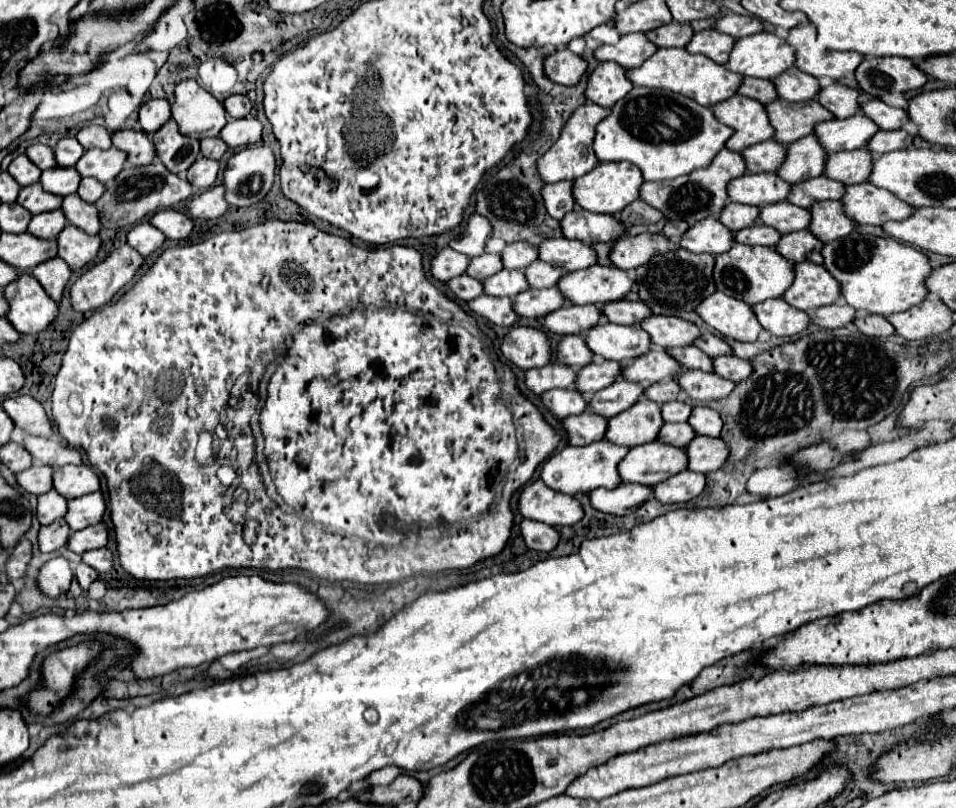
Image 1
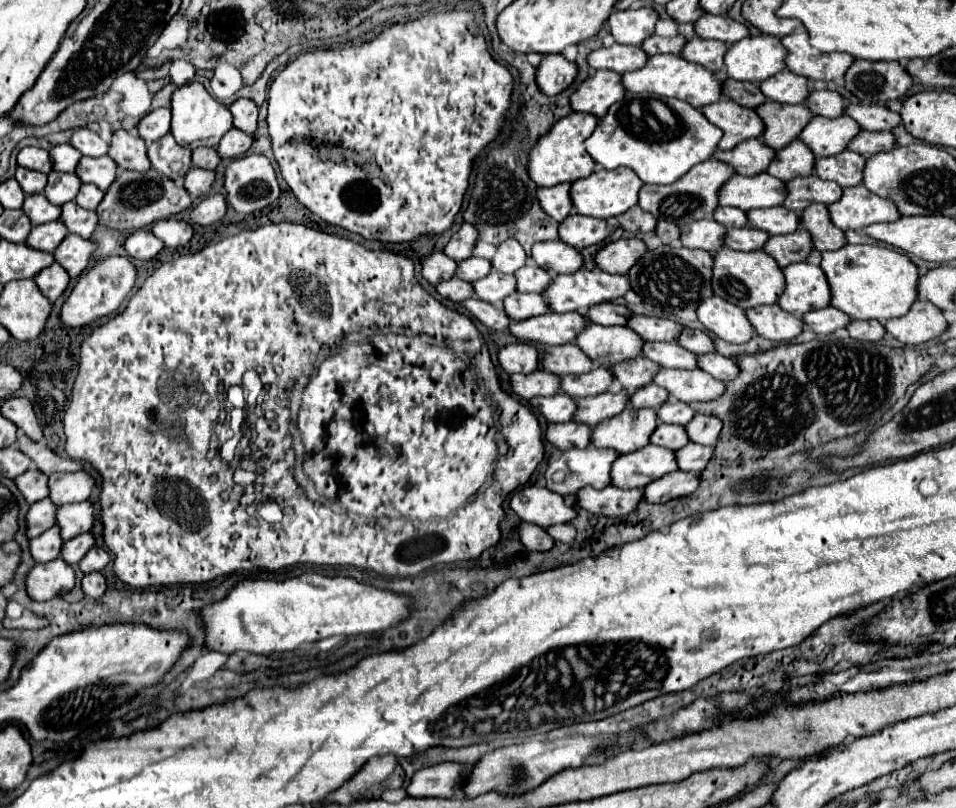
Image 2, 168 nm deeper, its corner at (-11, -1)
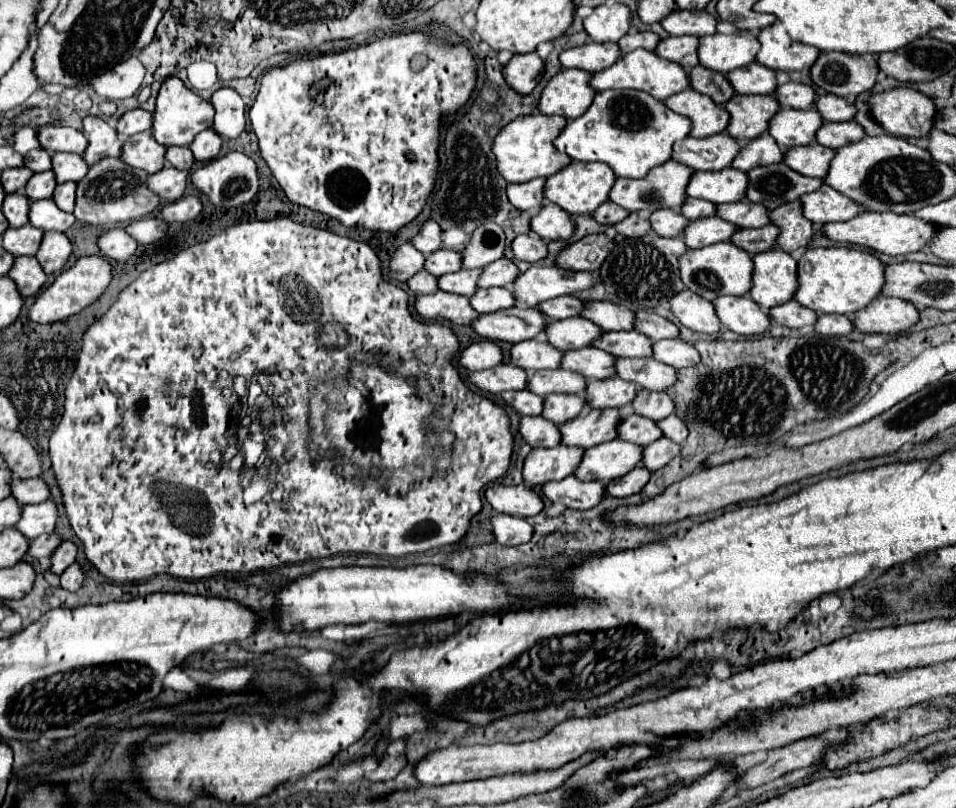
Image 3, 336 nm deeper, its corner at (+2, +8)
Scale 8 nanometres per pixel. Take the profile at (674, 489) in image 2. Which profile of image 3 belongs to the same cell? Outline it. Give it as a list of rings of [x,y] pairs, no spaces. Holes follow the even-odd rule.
[[[635,467],[633,471],[629,471],[627,475],[615,479],[615,481],[609,481],[605,485],[605,491],[613,497],[629,497],[629,495],[635,495],[635,493],[641,493],[641,489],[647,485],[649,481],[649,471],[647,469],[641,469],[641,467]]]

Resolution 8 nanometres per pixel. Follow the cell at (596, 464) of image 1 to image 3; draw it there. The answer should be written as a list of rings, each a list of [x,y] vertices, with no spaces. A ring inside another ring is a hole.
[[[557,445],[553,449],[531,449],[523,465],[525,485],[543,485],[543,481],[561,481],[573,475],[575,465],[579,465],[583,449],[571,449],[567,445]]]

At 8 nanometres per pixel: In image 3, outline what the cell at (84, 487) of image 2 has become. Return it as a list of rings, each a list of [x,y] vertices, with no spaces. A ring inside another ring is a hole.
[[[41,477],[35,479],[13,479],[11,483],[11,497],[15,497],[17,503],[41,503],[49,497],[49,489]]]

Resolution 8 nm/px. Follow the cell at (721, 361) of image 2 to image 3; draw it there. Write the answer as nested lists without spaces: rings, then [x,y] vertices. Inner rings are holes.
[[[661,339],[653,341],[651,345],[653,357],[657,361],[671,365],[675,369],[681,367],[691,367],[699,363],[699,353],[695,353],[695,347],[691,343],[685,343],[681,339]]]

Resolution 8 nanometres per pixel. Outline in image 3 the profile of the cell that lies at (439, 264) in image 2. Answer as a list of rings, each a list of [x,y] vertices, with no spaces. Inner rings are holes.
[[[405,243],[393,253],[389,261],[389,275],[397,281],[407,281],[419,271],[419,267],[423,267],[423,261],[425,257],[413,245]]]

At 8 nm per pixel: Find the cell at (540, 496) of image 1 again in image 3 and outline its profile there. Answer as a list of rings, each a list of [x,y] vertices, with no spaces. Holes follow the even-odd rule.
[[[495,483],[485,489],[485,499],[489,501],[495,513],[505,513],[505,515],[531,517],[541,513],[543,509],[541,497],[523,483],[521,485]]]

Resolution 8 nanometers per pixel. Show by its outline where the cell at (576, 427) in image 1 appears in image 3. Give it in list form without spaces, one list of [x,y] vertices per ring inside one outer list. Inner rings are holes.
[[[521,417],[519,435],[531,447],[555,447],[559,445],[559,427],[543,417]]]

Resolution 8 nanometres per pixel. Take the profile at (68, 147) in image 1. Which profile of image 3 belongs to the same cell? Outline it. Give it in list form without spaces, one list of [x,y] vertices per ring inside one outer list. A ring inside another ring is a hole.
[[[39,147],[31,149],[25,155],[25,167],[29,167],[33,173],[47,171],[47,169],[51,169],[51,155],[43,153],[43,149],[39,149]]]

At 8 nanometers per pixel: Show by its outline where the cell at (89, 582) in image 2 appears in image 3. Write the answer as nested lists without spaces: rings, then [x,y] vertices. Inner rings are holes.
[[[73,563],[73,565],[69,565],[69,567],[65,569],[65,573],[61,573],[59,579],[61,579],[61,587],[63,587],[63,589],[67,589],[67,591],[77,591],[77,589],[81,587],[81,583],[83,583],[83,573],[81,573],[79,565]]]

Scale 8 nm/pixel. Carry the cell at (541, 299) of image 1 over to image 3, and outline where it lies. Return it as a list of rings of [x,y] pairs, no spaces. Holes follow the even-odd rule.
[[[491,287],[491,289],[477,289],[475,295],[469,299],[471,307],[483,315],[493,313],[499,309],[509,309],[515,305],[515,299],[511,297],[511,291],[505,287]]]

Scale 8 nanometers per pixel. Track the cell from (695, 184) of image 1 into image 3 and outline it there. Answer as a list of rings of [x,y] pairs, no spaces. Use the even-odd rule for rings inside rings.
[[[665,161],[663,165],[657,165],[647,173],[647,177],[635,181],[635,179],[617,179],[615,185],[609,191],[609,199],[617,203],[619,207],[627,211],[643,211],[651,213],[655,209],[679,209],[679,205],[685,199],[685,185],[691,179],[693,169],[687,169],[687,165],[679,165],[675,161]]]

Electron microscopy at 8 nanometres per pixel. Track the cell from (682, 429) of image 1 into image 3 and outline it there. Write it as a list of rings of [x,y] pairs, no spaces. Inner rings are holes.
[[[629,415],[619,421],[617,437],[623,441],[629,441],[629,443],[647,447],[649,443],[657,441],[661,437],[661,433],[659,433],[659,427],[655,425],[655,421],[651,421],[647,417],[639,417],[639,415]]]

